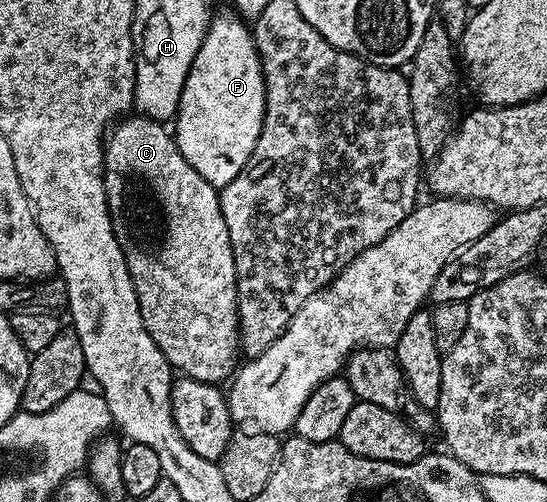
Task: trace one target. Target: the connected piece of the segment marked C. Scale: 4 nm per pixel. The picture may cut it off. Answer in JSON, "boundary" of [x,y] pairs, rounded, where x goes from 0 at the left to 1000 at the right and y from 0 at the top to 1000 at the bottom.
{"boundary":[[[239,227],[219,237],[201,257],[188,291],[188,361],[192,363],[192,390],[203,420],[207,458],[214,466],[214,482],[229,506],[229,522],[236,530],[236,546],[243,554],[243,570],[250,578],[250,602],[258,618],[258,633],[265,641],[265,657],[272,657],[272,673],[287,681],[294,705],[313,723],[322,743],[353,753],[360,761],[382,761],[406,767],[431,739],[430,715],[439,715],[441,687],[437,683],[437,596],[430,576],[430,524],[426,498],[419,482],[419,458],[411,458],[411,434],[404,426],[400,384],[388,367],[375,363],[346,323],[338,323],[338,307],[324,291],[318,269],[305,263],[289,239],[276,239],[260,227]]]}

